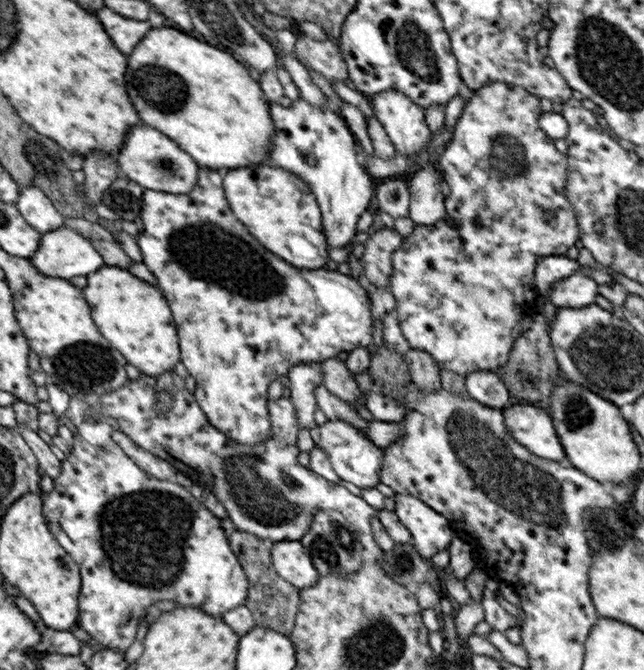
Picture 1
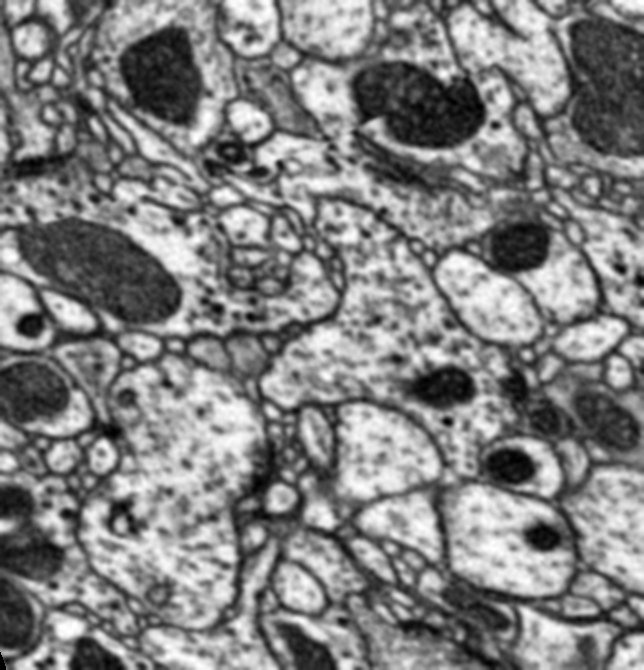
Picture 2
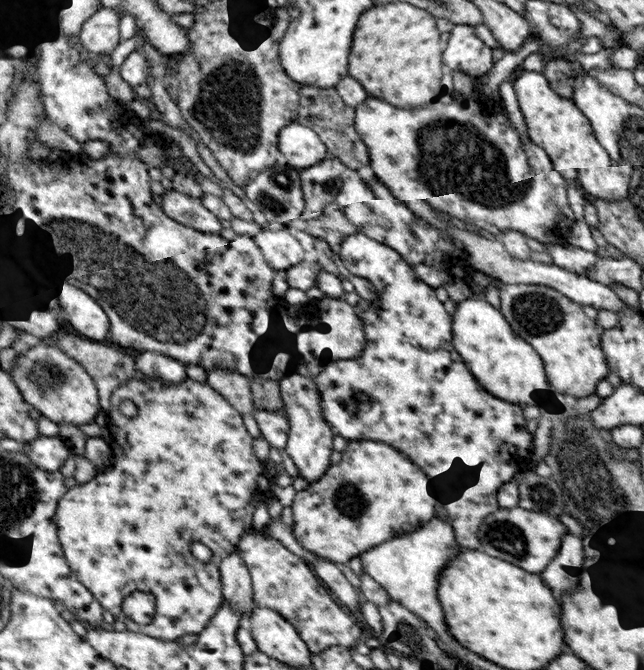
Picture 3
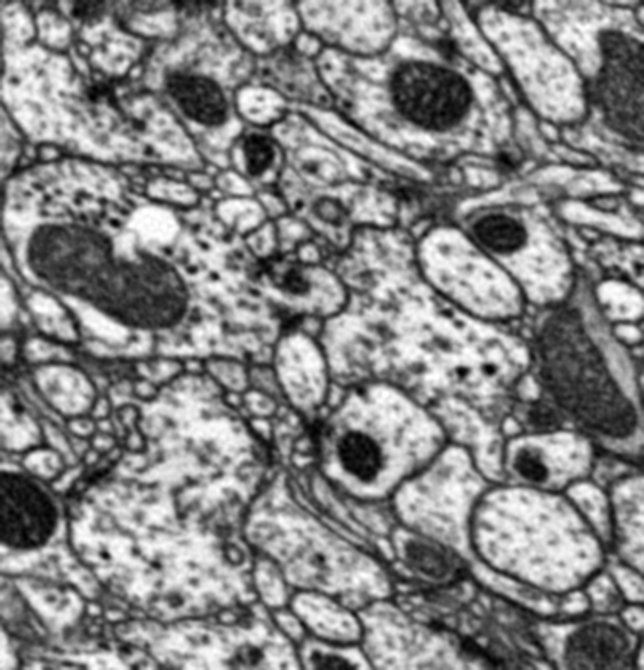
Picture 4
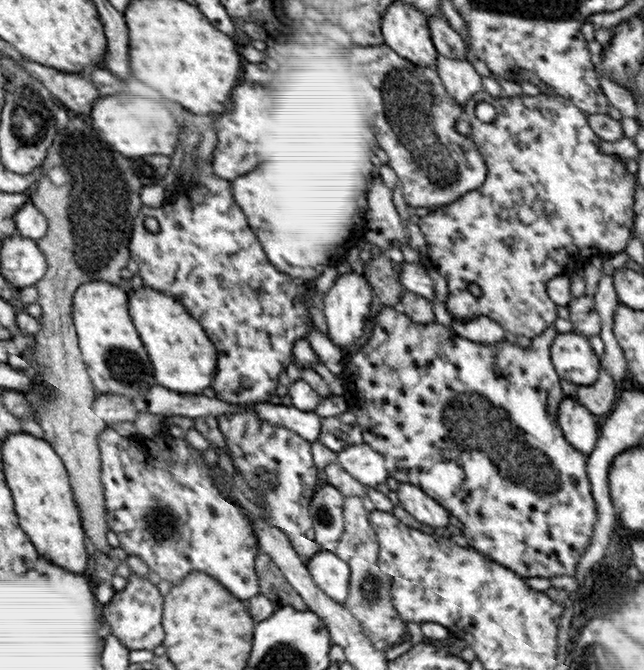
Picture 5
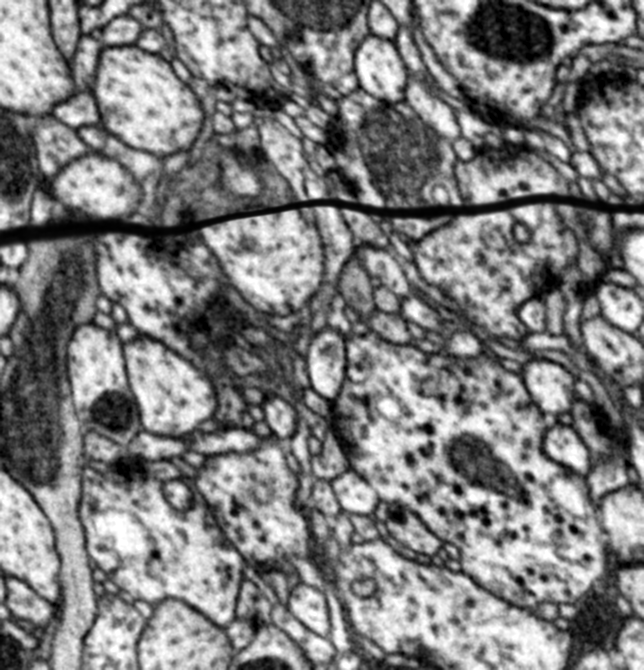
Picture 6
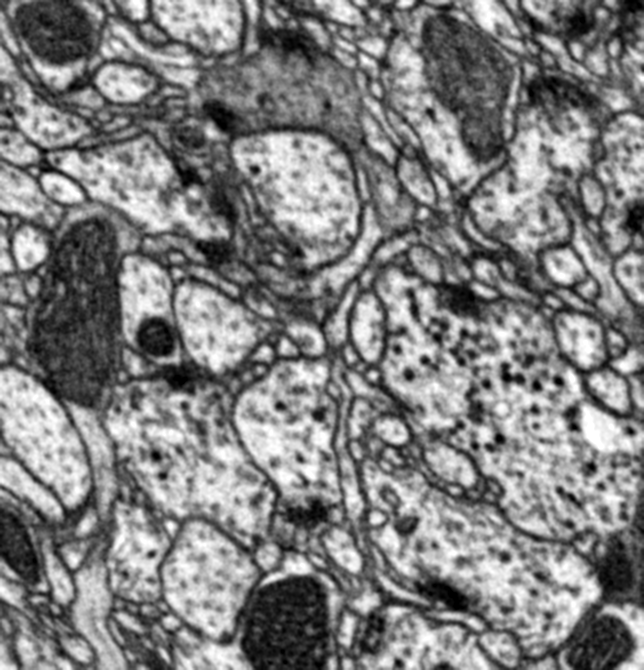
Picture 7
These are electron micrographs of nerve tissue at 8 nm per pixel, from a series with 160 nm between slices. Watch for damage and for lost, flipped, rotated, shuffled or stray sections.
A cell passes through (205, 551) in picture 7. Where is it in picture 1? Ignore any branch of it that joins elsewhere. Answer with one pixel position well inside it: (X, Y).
(189, 658)

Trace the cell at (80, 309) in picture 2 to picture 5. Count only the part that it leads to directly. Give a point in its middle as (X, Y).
(579, 425)

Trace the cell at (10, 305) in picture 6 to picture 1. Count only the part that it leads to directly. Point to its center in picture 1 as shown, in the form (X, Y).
(63, 253)

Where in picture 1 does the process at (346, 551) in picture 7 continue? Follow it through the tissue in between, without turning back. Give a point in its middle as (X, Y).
(292, 561)

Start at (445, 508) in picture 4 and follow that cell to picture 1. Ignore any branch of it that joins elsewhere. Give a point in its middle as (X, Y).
(313, 142)

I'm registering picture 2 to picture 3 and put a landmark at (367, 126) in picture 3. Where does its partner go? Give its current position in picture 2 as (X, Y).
(310, 88)

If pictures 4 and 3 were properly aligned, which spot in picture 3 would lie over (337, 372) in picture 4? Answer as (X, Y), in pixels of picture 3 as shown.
(346, 418)

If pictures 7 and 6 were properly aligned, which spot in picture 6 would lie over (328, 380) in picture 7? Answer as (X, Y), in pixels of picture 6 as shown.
(288, 441)

